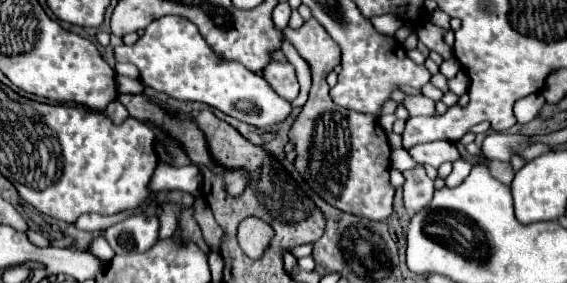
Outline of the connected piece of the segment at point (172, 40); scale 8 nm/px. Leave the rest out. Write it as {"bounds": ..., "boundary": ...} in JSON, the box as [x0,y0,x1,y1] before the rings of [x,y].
{"bounds":[114,16,292,128],"boundary":[[[164,16],[154,20],[134,46],[123,43],[114,48],[114,58],[116,62],[134,64],[140,70],[140,80],[158,92],[166,92],[178,100],[204,102],[256,128],[278,124],[292,112],[292,104],[278,96],[260,74],[250,72],[238,62],[220,62],[198,28],[183,17]]]}

